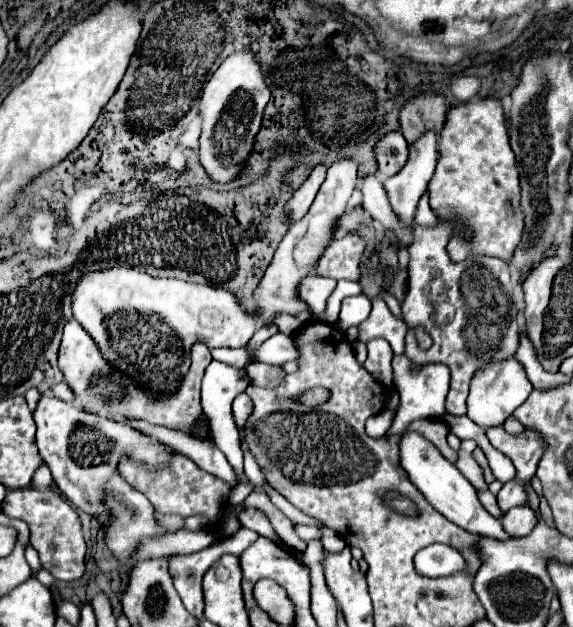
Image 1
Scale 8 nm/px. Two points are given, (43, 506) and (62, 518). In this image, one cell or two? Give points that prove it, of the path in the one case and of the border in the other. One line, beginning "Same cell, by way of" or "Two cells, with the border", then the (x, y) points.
Same cell, by way of (52, 511)

